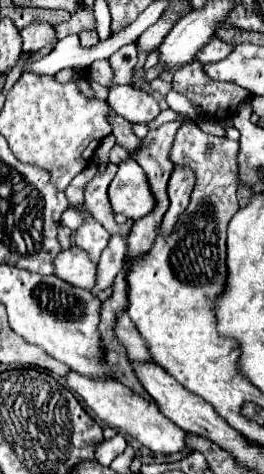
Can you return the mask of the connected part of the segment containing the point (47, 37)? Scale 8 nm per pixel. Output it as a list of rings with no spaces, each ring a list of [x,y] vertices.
[[[33,22],[33,24],[25,26],[19,34],[23,38],[23,52],[35,52],[35,50],[43,48],[47,42],[53,40],[55,30],[53,30],[51,24]]]

